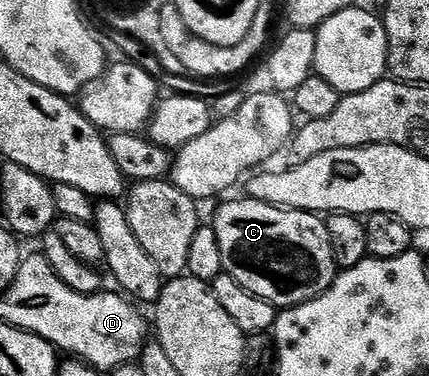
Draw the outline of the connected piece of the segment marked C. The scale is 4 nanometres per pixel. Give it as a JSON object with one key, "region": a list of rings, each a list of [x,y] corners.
{"region":[[[247,195],[241,197],[241,201],[226,202],[217,211],[214,220],[224,272],[246,287],[246,291],[266,299],[266,303],[270,303],[277,311],[292,309],[295,305],[322,296],[334,283],[338,272],[325,218],[314,213],[304,213],[301,209],[280,209],[265,201],[255,201]]]}

